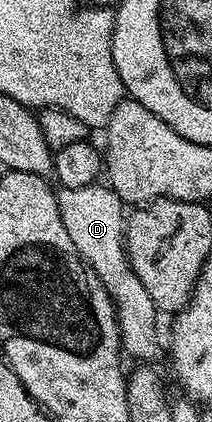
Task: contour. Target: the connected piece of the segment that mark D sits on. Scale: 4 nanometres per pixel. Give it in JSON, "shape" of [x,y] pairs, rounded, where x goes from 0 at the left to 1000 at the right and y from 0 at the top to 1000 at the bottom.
{"shape":[[[481,434],[415,443],[278,445],[269,460],[288,519],[335,559],[344,583],[514,694],[538,742],[552,746],[580,834],[604,846],[613,841],[642,848],[642,855],[722,858],[717,851],[736,848],[755,832],[736,780],[755,742],[594,611],[594,495],[580,476],[524,443]]]}

